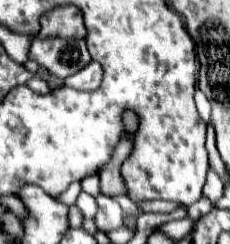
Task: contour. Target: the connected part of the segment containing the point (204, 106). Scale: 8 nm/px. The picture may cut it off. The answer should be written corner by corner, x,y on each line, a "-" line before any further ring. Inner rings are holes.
198,88
194,94
194,100
196,107
198,107
198,113
200,113
200,117
202,117
202,121
210,123
210,101
208,101
200,91
198,91

